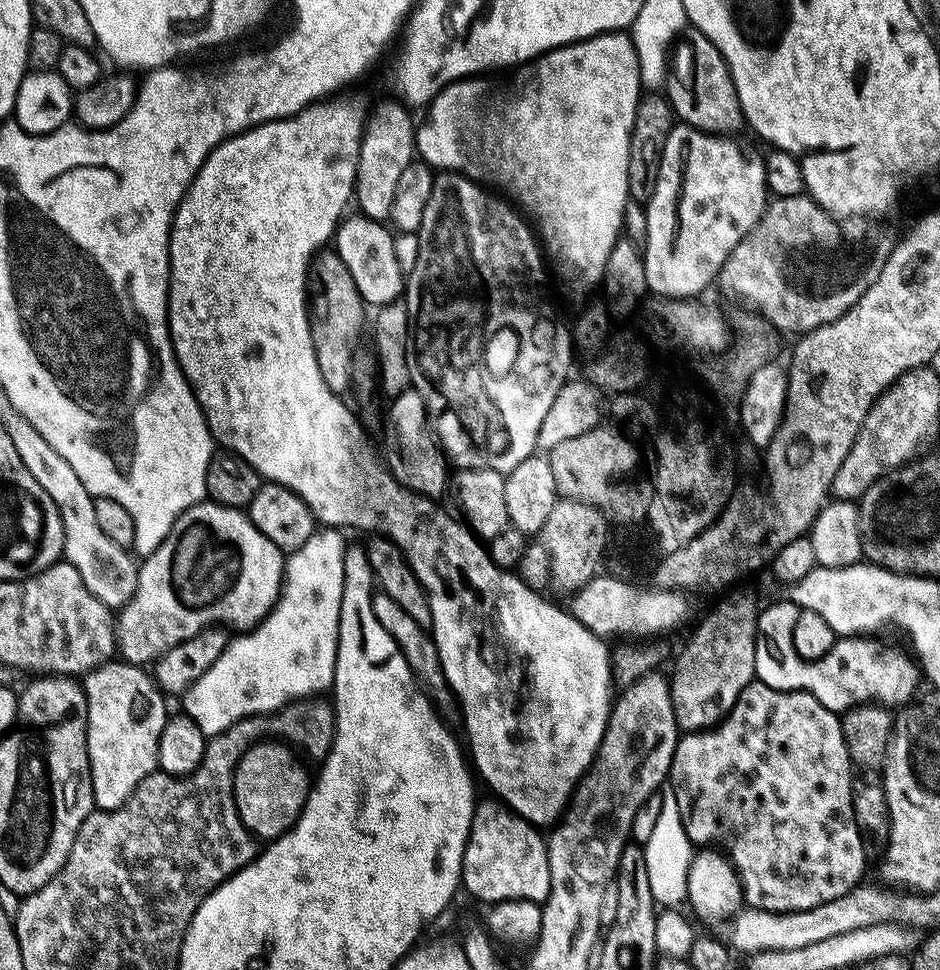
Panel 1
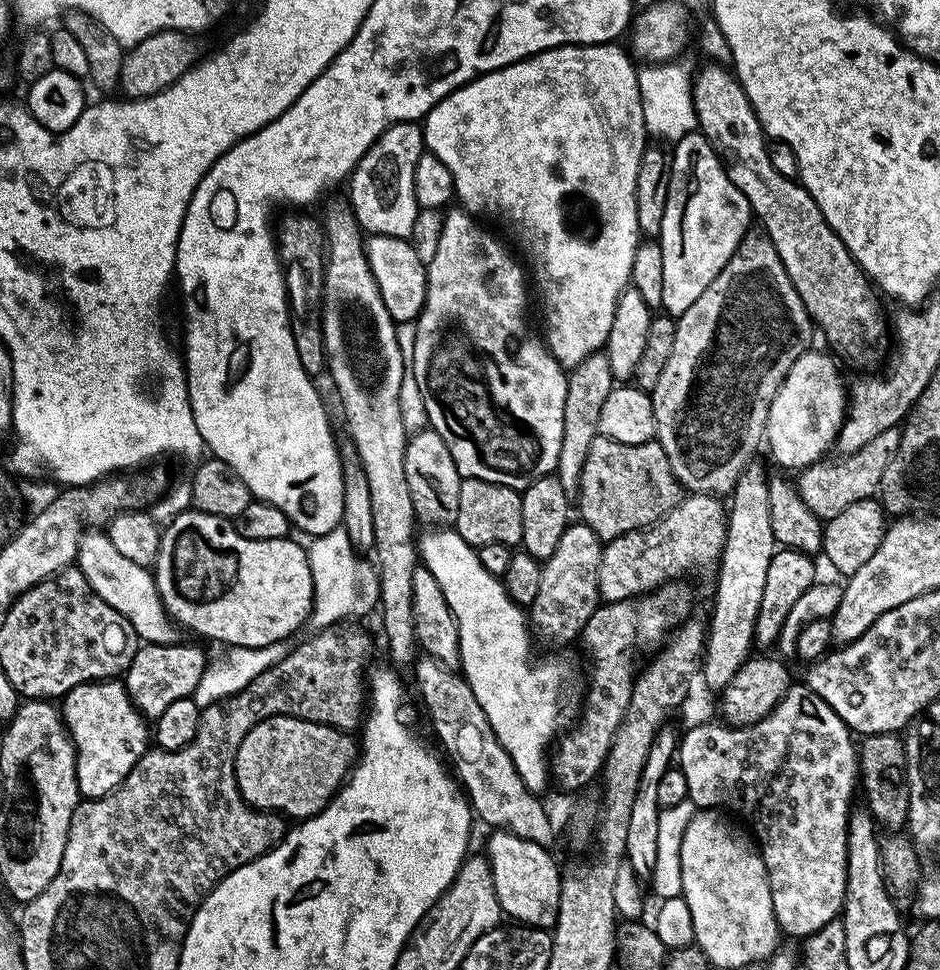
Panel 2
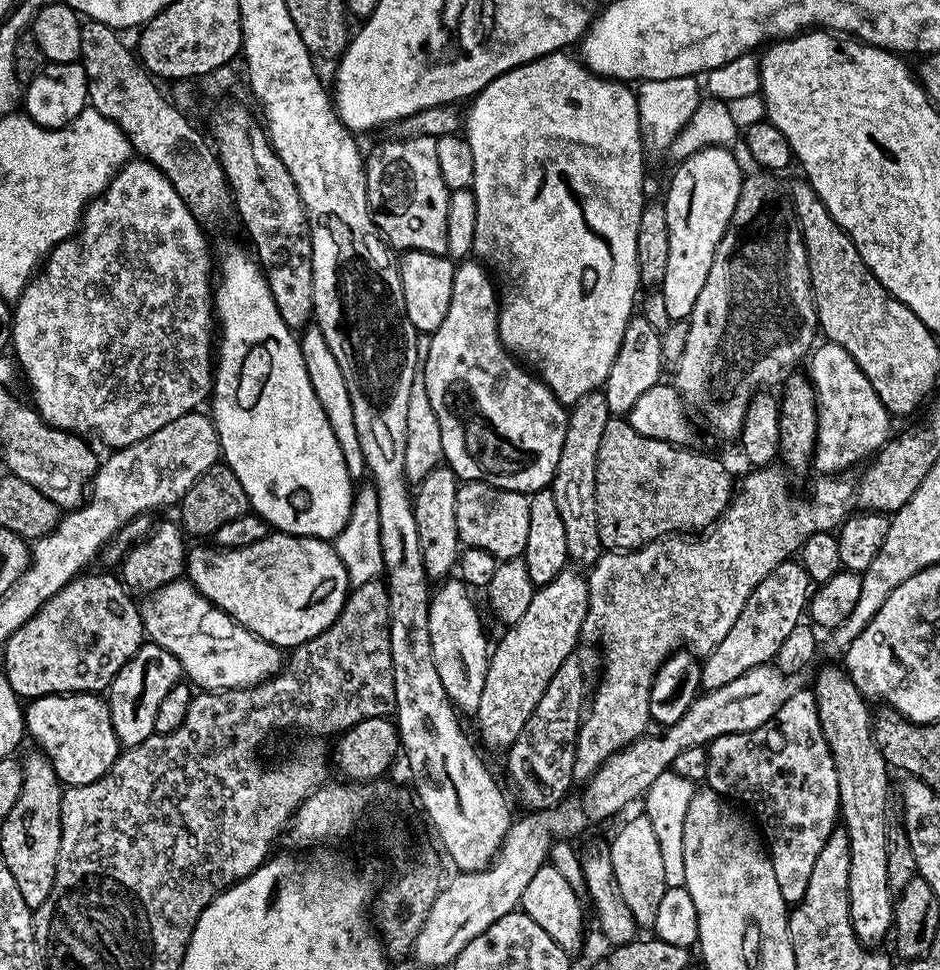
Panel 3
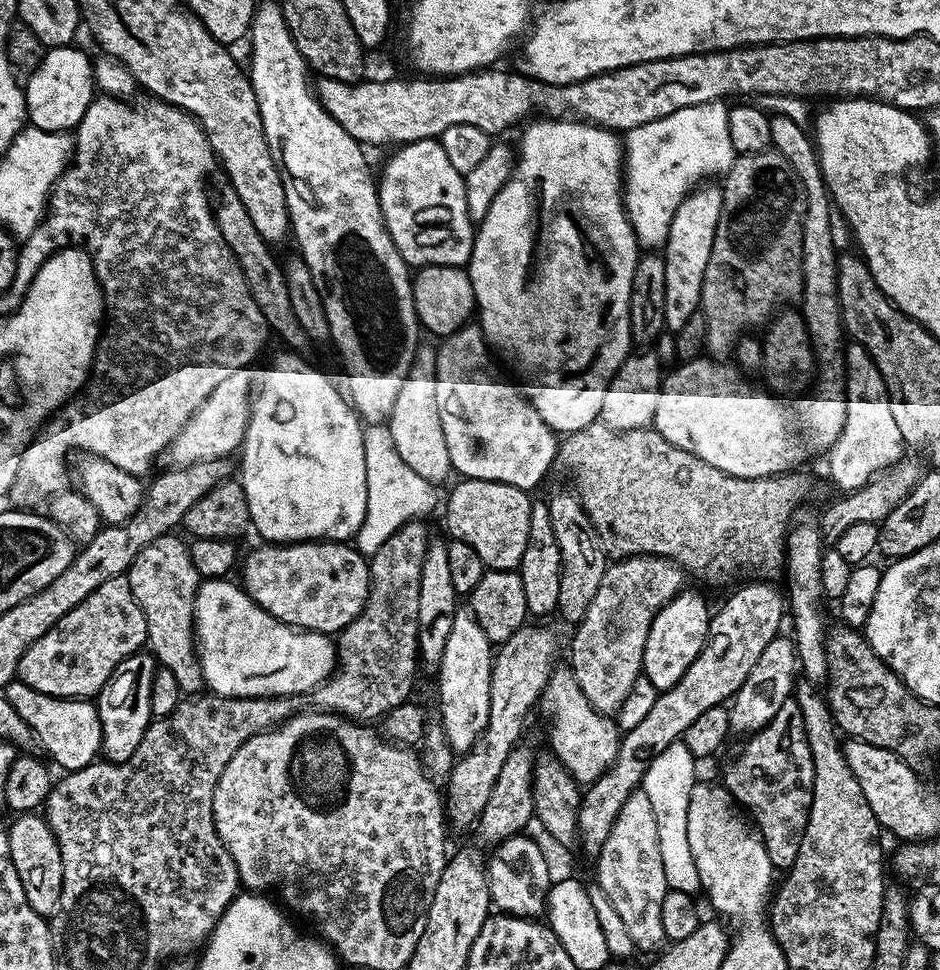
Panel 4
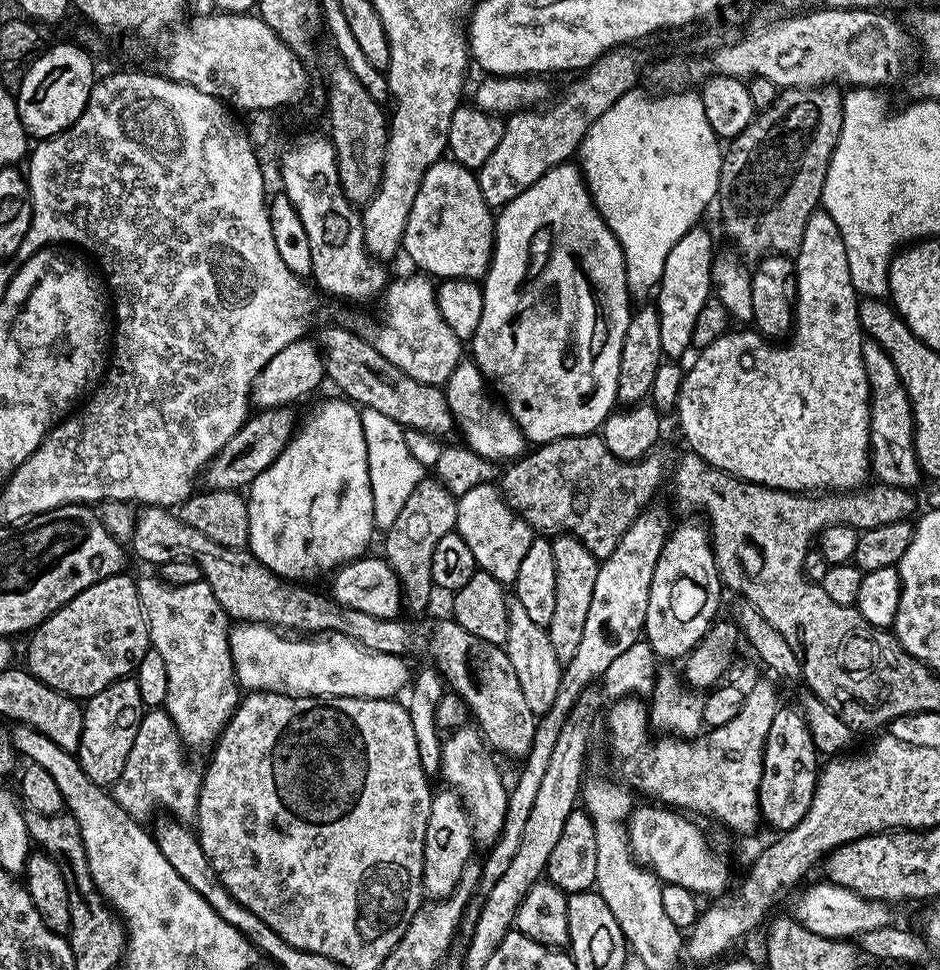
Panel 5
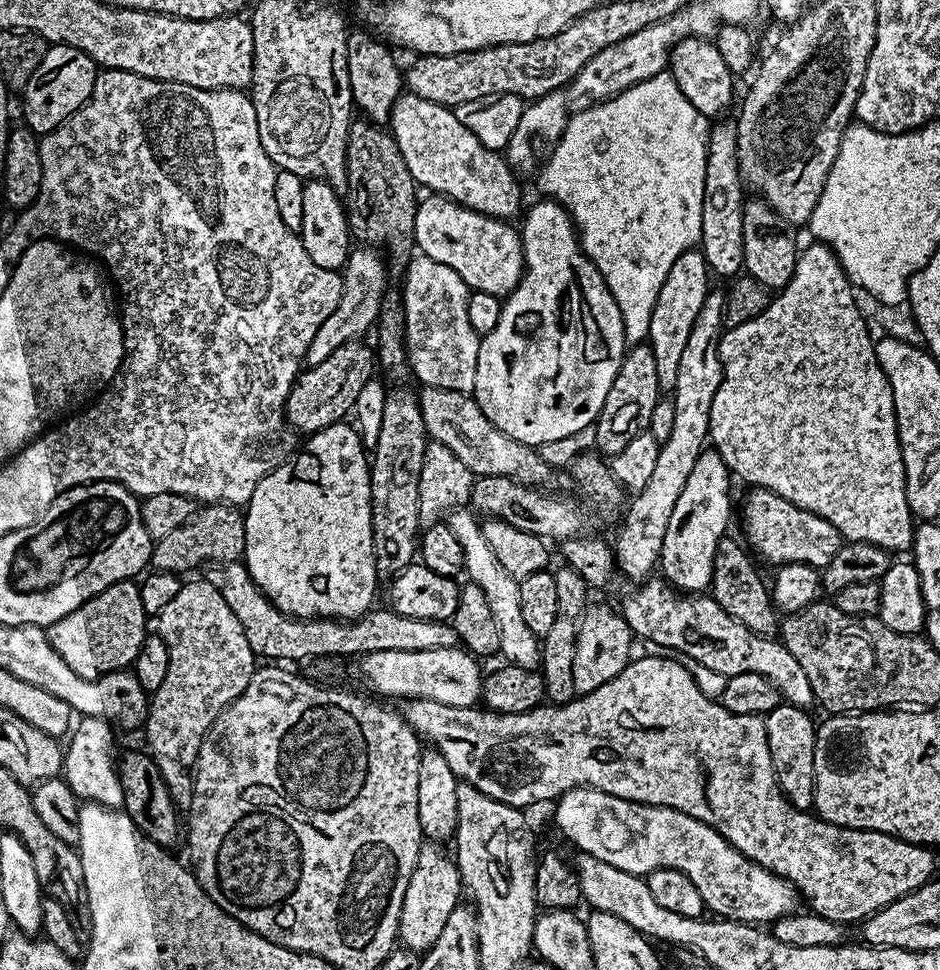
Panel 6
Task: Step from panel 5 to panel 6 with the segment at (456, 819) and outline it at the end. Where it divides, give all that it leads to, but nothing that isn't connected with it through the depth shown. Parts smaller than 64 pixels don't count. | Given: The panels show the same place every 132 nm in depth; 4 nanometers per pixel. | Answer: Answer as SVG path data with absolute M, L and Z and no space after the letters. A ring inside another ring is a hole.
M424 842L418 850L418 862L414 874L410 874L410 886L406 886L406 898L402 898L399 943L417 954L432 948L445 929L446 918L462 900L460 868L443 843Z

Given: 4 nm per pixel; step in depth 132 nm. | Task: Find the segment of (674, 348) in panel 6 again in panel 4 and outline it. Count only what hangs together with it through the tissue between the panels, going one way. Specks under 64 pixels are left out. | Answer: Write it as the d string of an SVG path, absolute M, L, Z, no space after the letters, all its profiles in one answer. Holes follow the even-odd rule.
M708 182L693 188L682 202L682 206L678 206L670 222L668 241L662 249L666 262L666 318L664 322L669 332L680 332L682 326L686 326L686 322L690 322L690 318L700 312L702 282L706 274L706 262L710 262L710 250L714 246L718 218L722 214L723 193L723 187L716 182Z

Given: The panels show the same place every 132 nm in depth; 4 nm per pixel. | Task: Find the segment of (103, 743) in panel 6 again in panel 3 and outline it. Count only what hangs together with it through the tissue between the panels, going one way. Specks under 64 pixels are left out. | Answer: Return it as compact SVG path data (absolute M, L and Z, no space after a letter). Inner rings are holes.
M151 642L141 644L140 649L120 667L106 690L106 699L110 718L114 722L114 734L124 748L138 746L154 735L154 718L158 718L158 706L162 706L166 694L170 694L173 686L181 683L183 676L184 667L178 658L174 658L170 650L162 650L162 646Z

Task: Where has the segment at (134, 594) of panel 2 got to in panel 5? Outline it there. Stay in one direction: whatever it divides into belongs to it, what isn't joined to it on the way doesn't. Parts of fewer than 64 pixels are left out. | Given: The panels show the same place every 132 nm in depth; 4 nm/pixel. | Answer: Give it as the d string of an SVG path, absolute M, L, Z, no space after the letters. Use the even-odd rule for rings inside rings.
M237 623L228 633L236 680L248 692L287 692L290 696L345 696L391 700L409 687L407 659L366 650L337 632L297 638L271 624Z

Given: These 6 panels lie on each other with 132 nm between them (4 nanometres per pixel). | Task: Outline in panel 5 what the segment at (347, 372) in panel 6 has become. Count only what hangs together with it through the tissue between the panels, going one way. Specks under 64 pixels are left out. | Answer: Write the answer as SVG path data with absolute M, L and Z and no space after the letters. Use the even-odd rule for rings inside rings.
M291 407L266 408L249 415L238 434L222 446L222 450L209 462L202 473L202 484L208 490L244 490L286 450L298 428L298 419Z

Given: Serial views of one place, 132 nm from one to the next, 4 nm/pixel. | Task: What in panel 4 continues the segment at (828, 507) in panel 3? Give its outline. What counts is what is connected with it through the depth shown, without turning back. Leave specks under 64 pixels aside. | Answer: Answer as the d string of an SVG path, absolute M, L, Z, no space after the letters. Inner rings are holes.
M629 556L609 563L602 574L602 586L598 586L598 594L586 606L584 617L575 625L572 636L572 661L570 667L576 676L582 694L590 702L596 712L616 714L628 700L632 687L642 676L644 663L642 654L646 650L646 638L650 634L650 626L662 610L666 602L670 602L685 587L686 573L673 560L663 560L661 556Z

